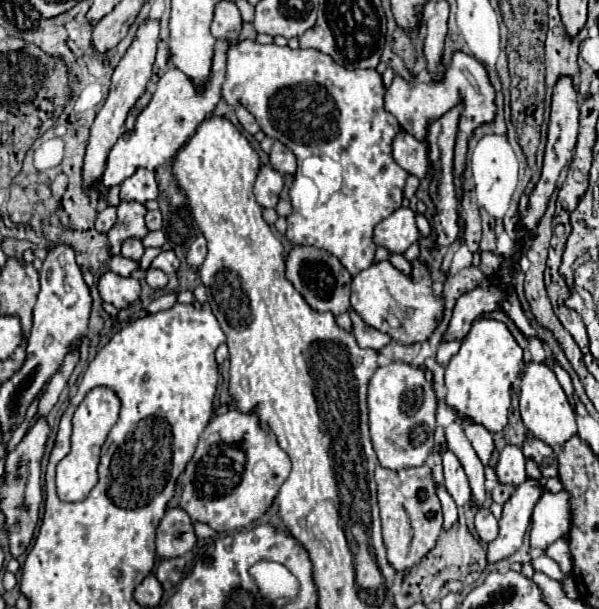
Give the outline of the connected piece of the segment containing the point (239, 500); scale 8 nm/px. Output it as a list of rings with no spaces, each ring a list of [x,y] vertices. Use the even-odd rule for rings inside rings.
[[[229,410],[215,416],[201,434],[197,450],[181,476],[183,492],[179,506],[193,522],[205,522],[217,532],[235,532],[269,510],[289,472],[289,456],[279,448],[275,434],[263,428],[257,416]],[[217,474],[223,474],[223,480]]]

